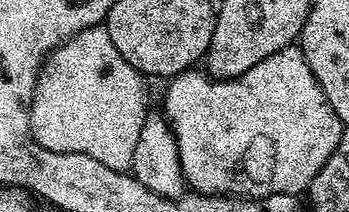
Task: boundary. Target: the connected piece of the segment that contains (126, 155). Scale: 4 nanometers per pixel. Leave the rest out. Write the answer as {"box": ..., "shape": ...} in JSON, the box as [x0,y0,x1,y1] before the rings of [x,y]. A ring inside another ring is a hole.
{"box":[31,25,149,170],"shape":[[[94,25],[75,33],[52,49],[39,68],[35,97],[31,100],[31,136],[41,147],[54,153],[92,157],[97,159],[97,163],[105,163],[105,167],[130,170],[137,139],[141,139],[141,127],[149,116],[146,83],[144,74],[138,73],[133,63],[117,51],[113,39],[109,39],[109,31],[103,25]]]}

